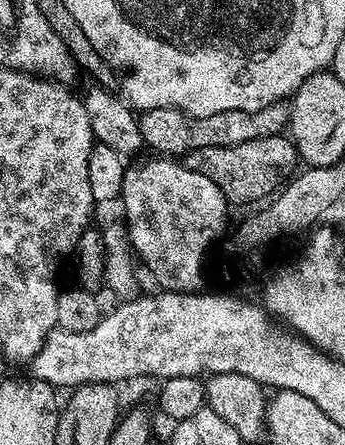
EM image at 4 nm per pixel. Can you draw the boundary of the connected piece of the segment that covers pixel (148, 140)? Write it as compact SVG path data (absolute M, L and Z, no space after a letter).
M288 100L276 101L259 111L219 111L202 117L192 117L182 109L155 107L140 114L141 140L154 149L154 154L181 159L186 153L199 151L199 147L235 147L239 143L251 143L251 139L284 134L289 127L290 110Z

